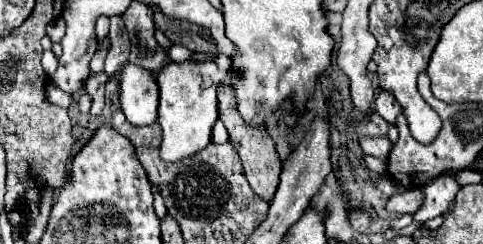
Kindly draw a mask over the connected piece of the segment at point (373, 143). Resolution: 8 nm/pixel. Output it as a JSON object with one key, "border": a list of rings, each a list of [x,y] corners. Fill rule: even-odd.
{"border":[[[359,136],[361,140],[361,148],[365,154],[371,154],[375,158],[381,158],[383,162],[387,162],[389,158],[389,150],[391,150],[391,142],[387,136],[379,136],[379,138],[371,138],[371,136]]]}

